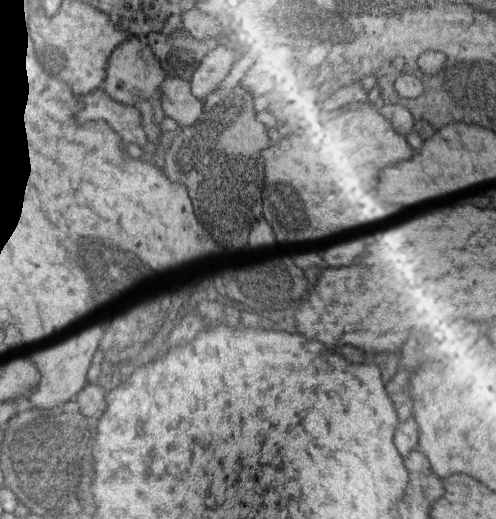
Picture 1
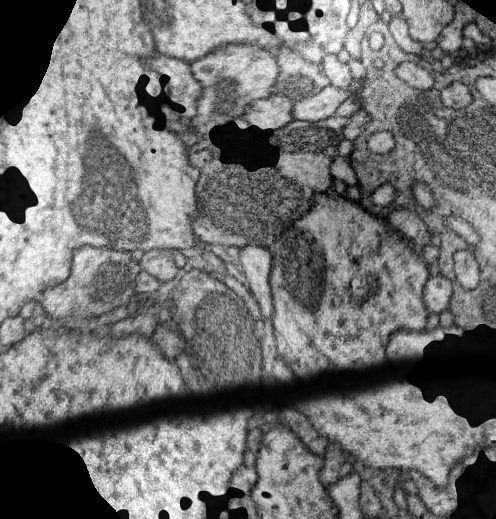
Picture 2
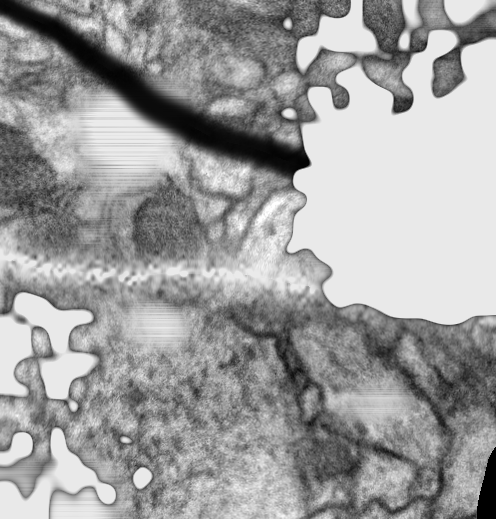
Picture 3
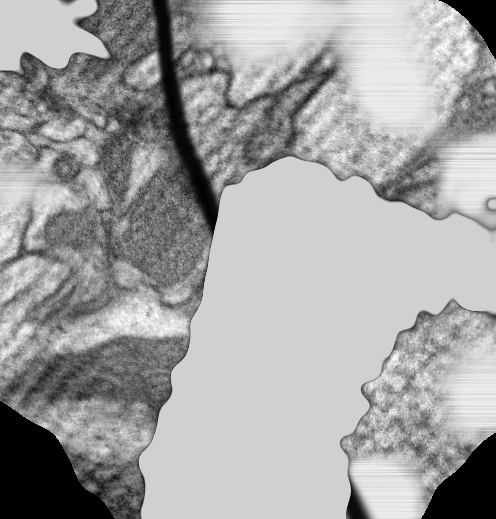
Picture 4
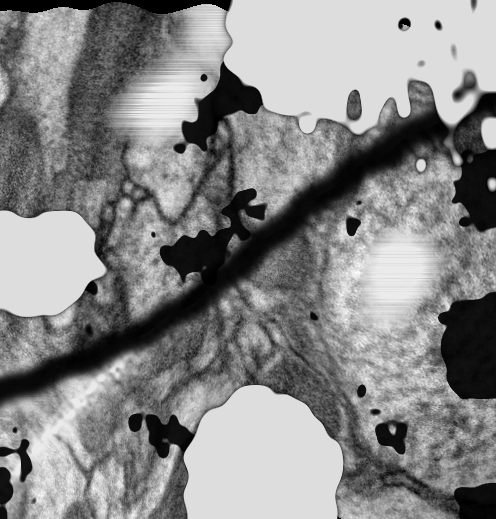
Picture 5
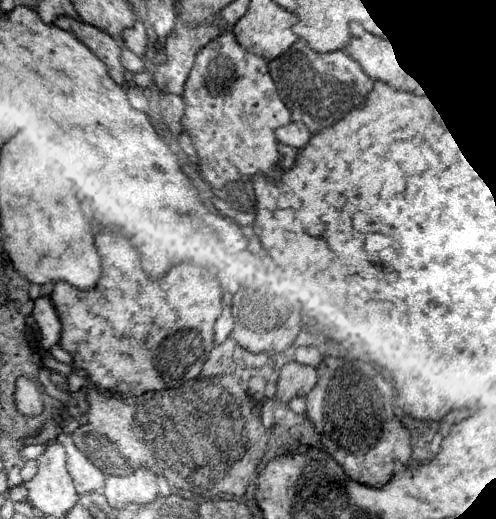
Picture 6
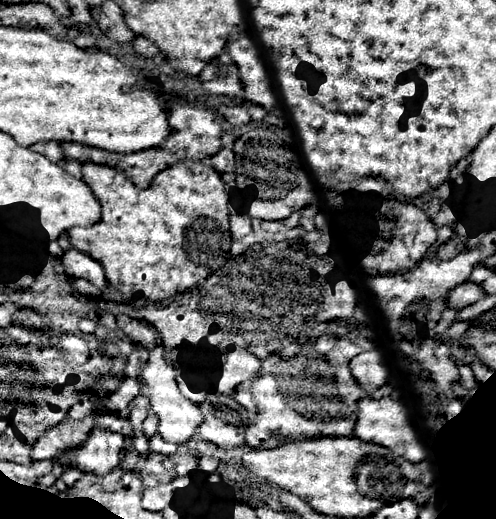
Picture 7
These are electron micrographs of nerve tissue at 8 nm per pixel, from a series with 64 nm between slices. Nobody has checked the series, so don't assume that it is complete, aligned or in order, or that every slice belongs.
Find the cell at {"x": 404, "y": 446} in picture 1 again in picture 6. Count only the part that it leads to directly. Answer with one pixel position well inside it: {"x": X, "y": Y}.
{"x": 297, "y": 134}

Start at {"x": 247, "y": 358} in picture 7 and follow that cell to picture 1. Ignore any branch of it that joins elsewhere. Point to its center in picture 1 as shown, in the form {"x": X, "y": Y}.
{"x": 177, "y": 100}

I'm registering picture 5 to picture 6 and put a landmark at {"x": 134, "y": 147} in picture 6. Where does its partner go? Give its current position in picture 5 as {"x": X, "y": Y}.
{"x": 306, "y": 170}

